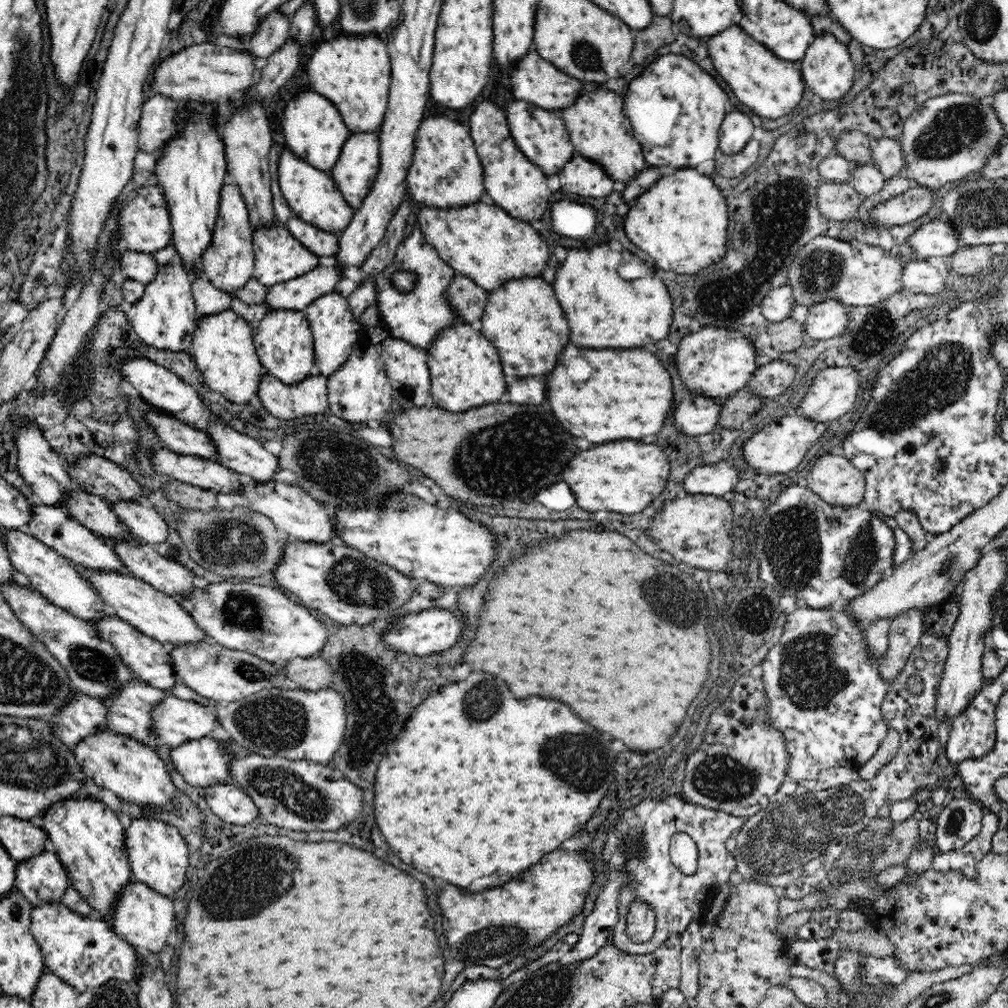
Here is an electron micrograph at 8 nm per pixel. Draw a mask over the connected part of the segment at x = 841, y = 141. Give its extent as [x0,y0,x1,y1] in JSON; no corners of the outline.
[835,130,874,165]

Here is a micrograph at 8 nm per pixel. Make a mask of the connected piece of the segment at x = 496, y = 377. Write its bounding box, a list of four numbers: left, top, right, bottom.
[426,323,507,412]

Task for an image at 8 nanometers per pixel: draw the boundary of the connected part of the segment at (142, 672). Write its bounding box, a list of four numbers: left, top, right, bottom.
[90,614,177,691]

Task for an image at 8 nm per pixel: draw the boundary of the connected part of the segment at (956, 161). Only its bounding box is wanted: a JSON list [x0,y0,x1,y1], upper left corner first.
[900,94,1006,190]

